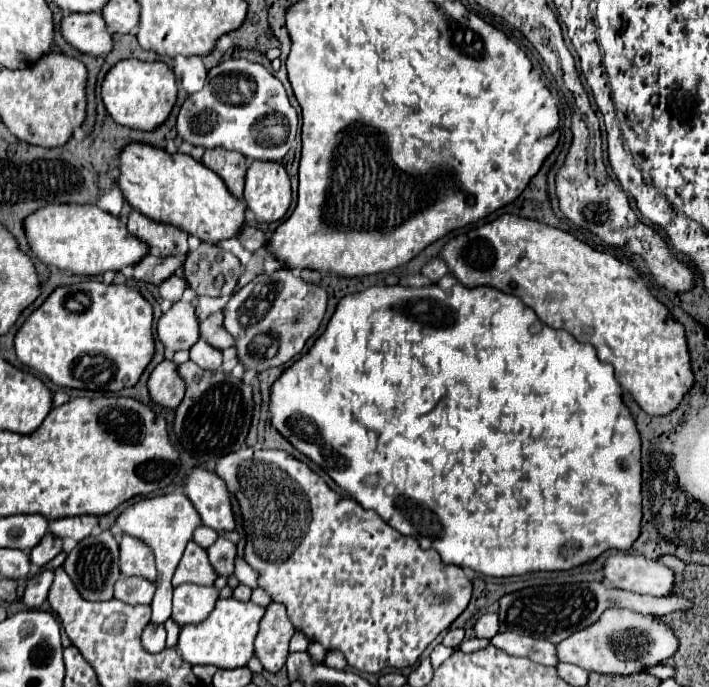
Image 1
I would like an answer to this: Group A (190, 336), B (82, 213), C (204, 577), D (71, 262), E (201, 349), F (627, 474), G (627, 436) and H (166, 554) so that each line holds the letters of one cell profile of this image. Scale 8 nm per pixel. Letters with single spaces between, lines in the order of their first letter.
A
B D
C
E
F G
H

